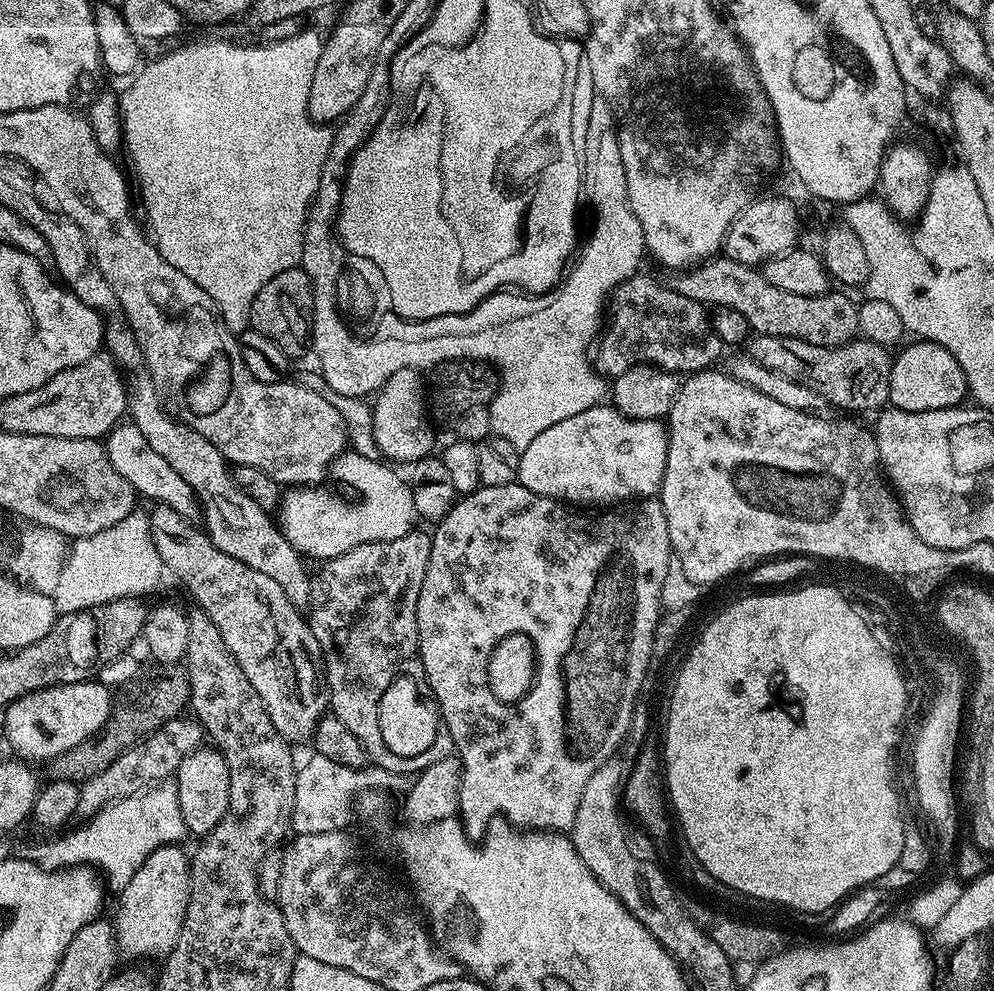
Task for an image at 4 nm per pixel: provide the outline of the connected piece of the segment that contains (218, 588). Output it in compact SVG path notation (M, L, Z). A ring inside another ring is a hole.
M156 504L153 509L148 521L152 527L158 558L162 558L169 573L173 572L188 587L189 594L196 599L199 611L206 613L210 622L214 622L218 634L222 636L222 642L226 642L242 674L246 674L250 686L254 686L274 730L292 746L297 746L303 740L311 741L330 701L318 675L317 661L316 664L312 661L312 652L308 649L308 644L313 643L309 621L300 617L303 616L301 611L292 605L290 598L286 598L286 590L282 590L282 586L278 586L274 578L258 574L258 570L250 570L250 566L238 562L238 558L230 558L230 554L222 554L222 550L214 546L203 527L196 525L195 528L192 525L195 523L189 517L178 514L178 510L170 510L170 506L165 504Z

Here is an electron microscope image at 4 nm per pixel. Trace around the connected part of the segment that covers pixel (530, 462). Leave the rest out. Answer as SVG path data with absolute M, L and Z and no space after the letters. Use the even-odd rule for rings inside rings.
M601 402L590 410L582 410L582 414L574 414L574 418L566 418L566 422L558 422L558 426L550 426L550 430L542 430L542 434L521 451L518 482L534 490L534 494L549 496L569 506L616 506L659 493L667 453L668 429L660 420L632 420L611 403Z

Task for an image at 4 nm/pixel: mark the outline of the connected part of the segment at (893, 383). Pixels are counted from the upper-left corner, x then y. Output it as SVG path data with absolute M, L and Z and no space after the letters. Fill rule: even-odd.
M916 338L911 342L913 344L905 343L899 349L900 353L895 353L890 370L888 404L907 412L942 410L963 405L969 390L966 374L962 374L962 366L958 366L958 358L954 358L946 346L938 346L929 340Z

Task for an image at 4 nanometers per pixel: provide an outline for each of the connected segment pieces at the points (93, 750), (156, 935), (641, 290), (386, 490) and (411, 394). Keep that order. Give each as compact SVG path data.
M170 664L155 670L157 672L149 676L140 674L121 687L115 693L112 712L100 731L86 738L86 742L78 742L78 746L66 750L47 765L52 780L83 782L102 774L102 770L106 770L106 766L113 764L122 753L145 740L151 732L157 732L166 722L177 719L183 713L180 711L189 707L192 695L187 667Z
M164 844L154 850L154 854L138 866L138 874L130 878L130 886L119 893L120 909L114 915L114 931L121 953L127 949L157 948L161 954L167 954L175 948L192 889L190 856L182 849L175 844Z
M643 274L632 276L610 294L608 321L596 348L598 352L594 354L596 371L606 378L615 378L632 367L643 365L661 368L673 374L691 374L709 369L724 351L724 345L713 331L706 312L705 305L678 294L661 281L659 283Z
M345 450L330 465L331 479L336 479L338 483L345 484L348 488L354 487L355 484L360 487L360 504L351 504L350 501L327 492L324 486L289 487L283 493L278 509L278 527L286 542L290 542L290 546L294 546L294 550L300 553L301 557L313 556L314 559L320 560L319 562L327 562L354 550L354 546L402 538L407 532L413 531L412 520L417 519L417 514L414 510L414 498L409 481L405 477L404 481L390 465L384 463L383 459L362 458L362 454Z
M416 367L409 371L390 374L390 378L386 378L379 392L375 393L372 404L374 442L378 442L378 450L385 461L397 460L400 464L412 466L433 451L430 426L432 424L429 418L421 417L420 389L424 386L425 377L421 369Z

